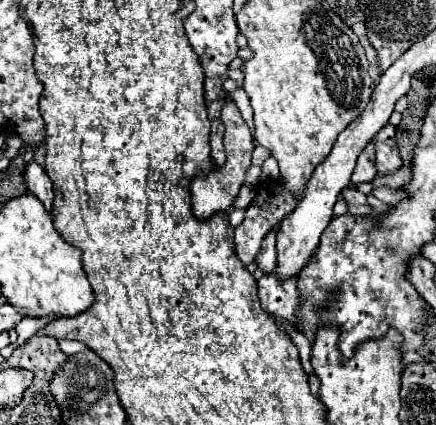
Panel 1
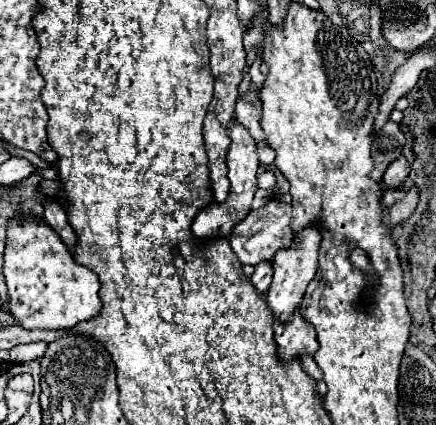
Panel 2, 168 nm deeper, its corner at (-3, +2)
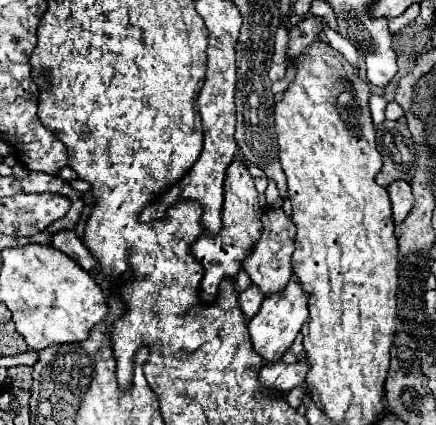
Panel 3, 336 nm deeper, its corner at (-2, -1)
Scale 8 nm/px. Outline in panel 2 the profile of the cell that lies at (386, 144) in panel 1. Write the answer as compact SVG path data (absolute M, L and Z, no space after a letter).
M400 157L386 169L382 181L388 189L400 189L404 185L404 179L408 177L408 173L410 173L410 165L404 157Z

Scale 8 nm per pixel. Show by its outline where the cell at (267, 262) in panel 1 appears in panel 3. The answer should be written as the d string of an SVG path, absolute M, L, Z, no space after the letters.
M251 284L247 290L243 290L239 294L239 306L243 308L243 314L247 316L247 320L251 320L251 316L255 316L261 302L263 302L263 292L255 284Z

